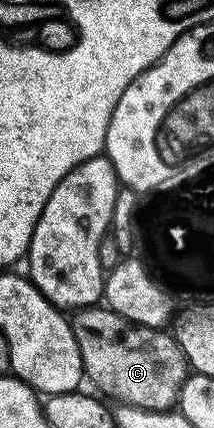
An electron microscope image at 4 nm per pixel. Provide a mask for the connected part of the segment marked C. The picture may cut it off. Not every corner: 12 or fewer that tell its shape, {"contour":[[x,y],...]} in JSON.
{"contour":[[100,303],[70,324],[84,377],[168,411],[190,366],[171,332]]}

